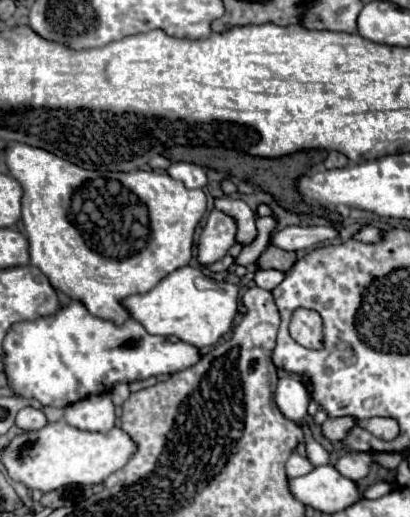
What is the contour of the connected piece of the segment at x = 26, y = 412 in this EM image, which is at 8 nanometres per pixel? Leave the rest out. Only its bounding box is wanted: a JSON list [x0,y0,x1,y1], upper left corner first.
[16,408,46,430]

